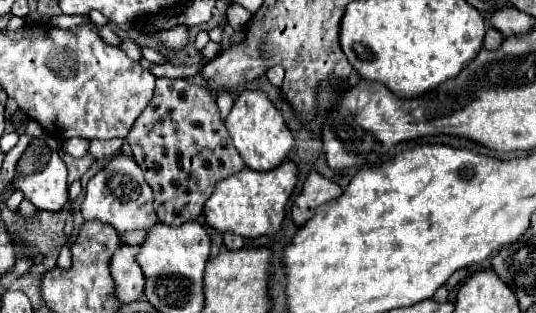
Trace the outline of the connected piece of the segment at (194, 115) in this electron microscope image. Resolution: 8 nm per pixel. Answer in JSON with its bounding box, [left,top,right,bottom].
[127,78,245,226]

